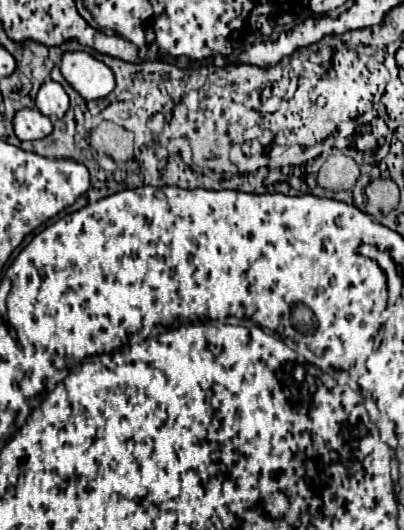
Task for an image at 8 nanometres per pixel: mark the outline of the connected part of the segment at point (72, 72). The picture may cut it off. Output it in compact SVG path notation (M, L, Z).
M67 52L61 60L61 74L85 100L105 98L115 88L113 72L87 52Z

